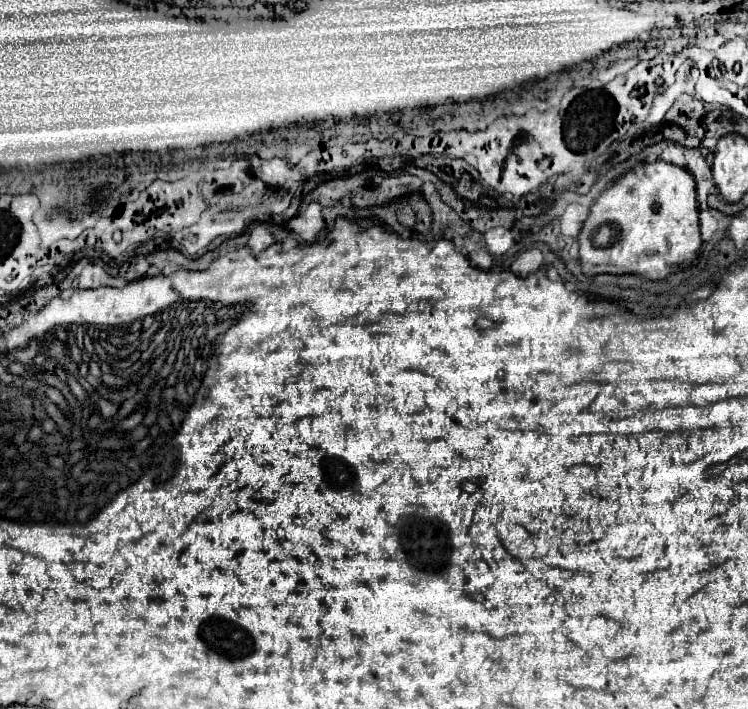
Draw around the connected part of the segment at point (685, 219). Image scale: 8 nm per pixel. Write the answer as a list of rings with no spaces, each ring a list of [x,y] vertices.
[[[665,161],[641,163],[591,207],[581,229],[579,263],[587,277],[613,273],[661,281],[697,259],[701,243],[699,205],[691,173]]]

